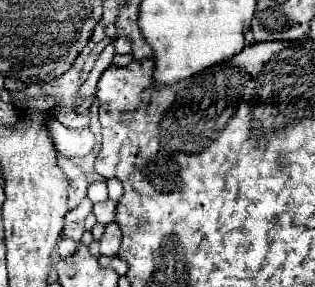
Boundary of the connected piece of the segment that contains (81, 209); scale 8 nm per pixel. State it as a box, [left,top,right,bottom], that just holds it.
[65,198,93,222]

